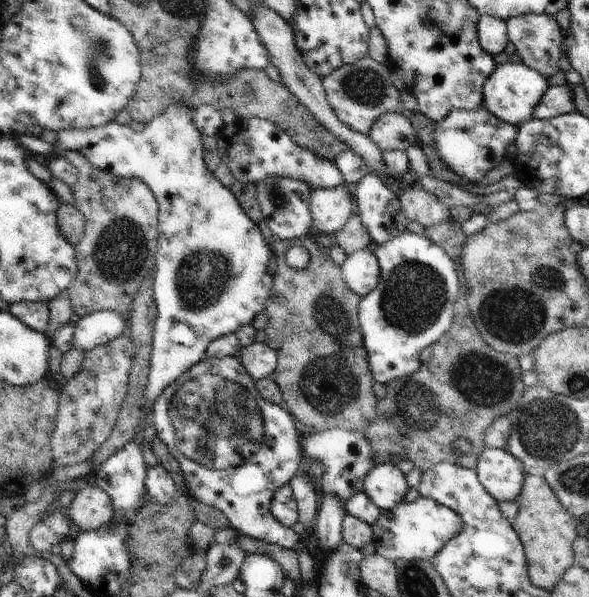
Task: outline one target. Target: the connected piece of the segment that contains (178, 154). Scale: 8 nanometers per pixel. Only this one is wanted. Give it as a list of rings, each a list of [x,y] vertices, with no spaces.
[[[179,101],[175,105],[169,105],[140,132],[113,121],[101,127],[59,131],[52,144],[54,157],[77,151],[101,171],[143,180],[153,191],[159,205],[158,250],[153,271],[153,297],[157,313],[152,331],[150,372],[143,405],[145,413],[154,409],[155,401],[163,393],[163,389],[203,360],[211,341],[237,333],[239,329],[249,325],[255,315],[265,309],[273,289],[273,274],[268,272],[272,251],[258,225],[243,211],[230,189],[223,186],[205,165],[202,133],[195,127],[193,115],[195,109]]]

